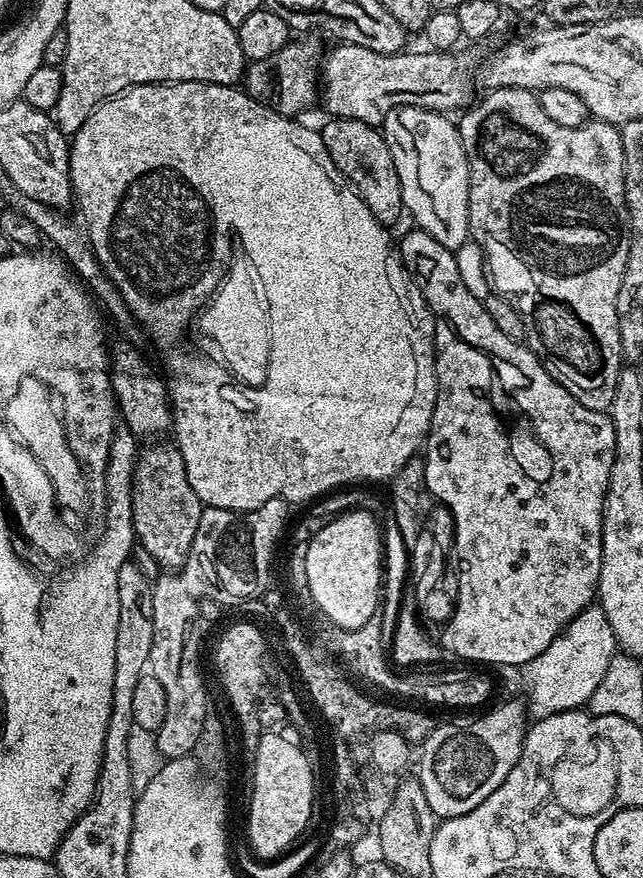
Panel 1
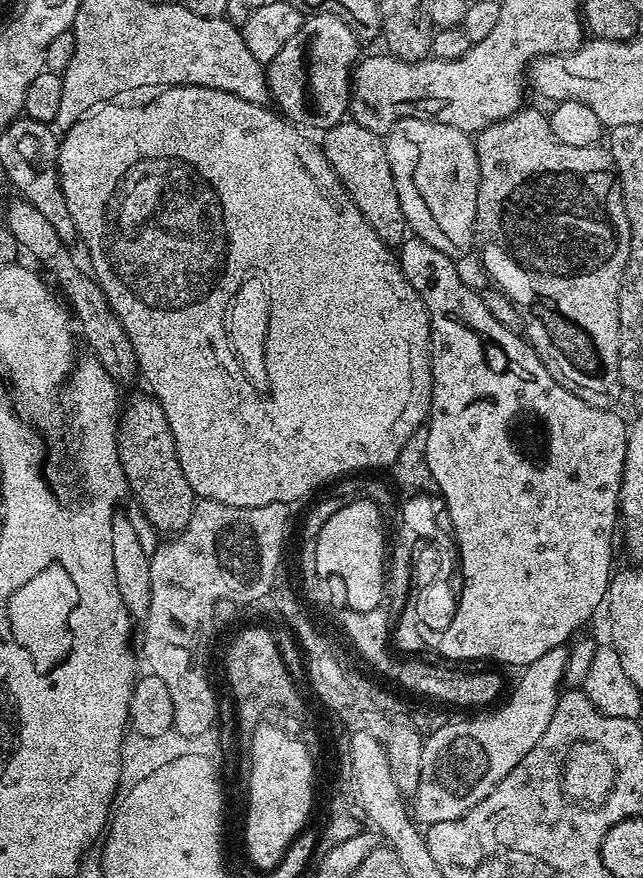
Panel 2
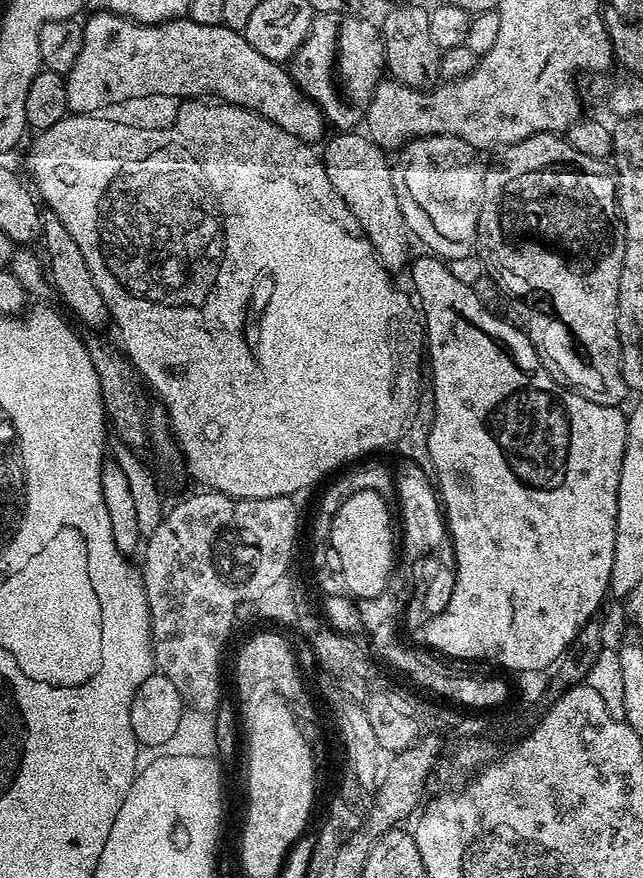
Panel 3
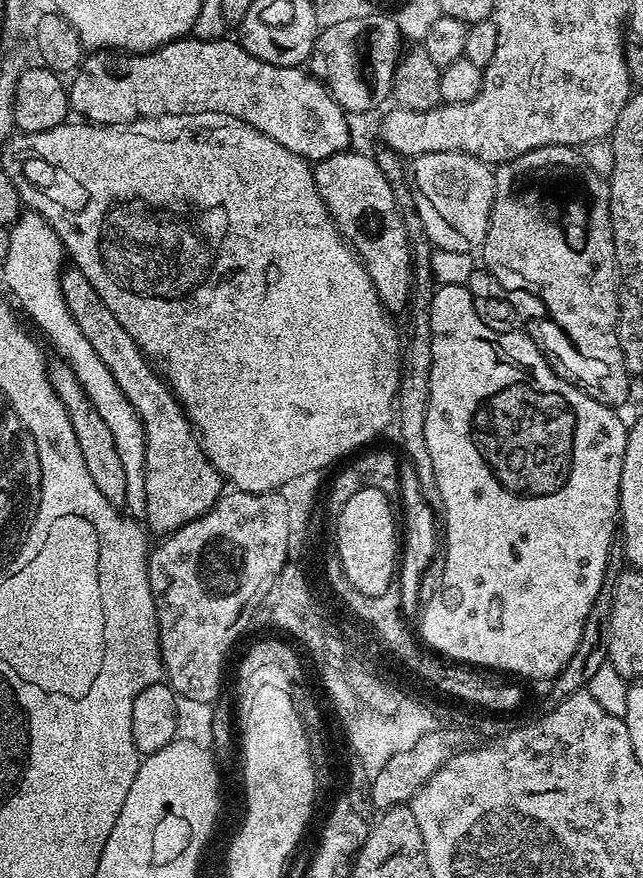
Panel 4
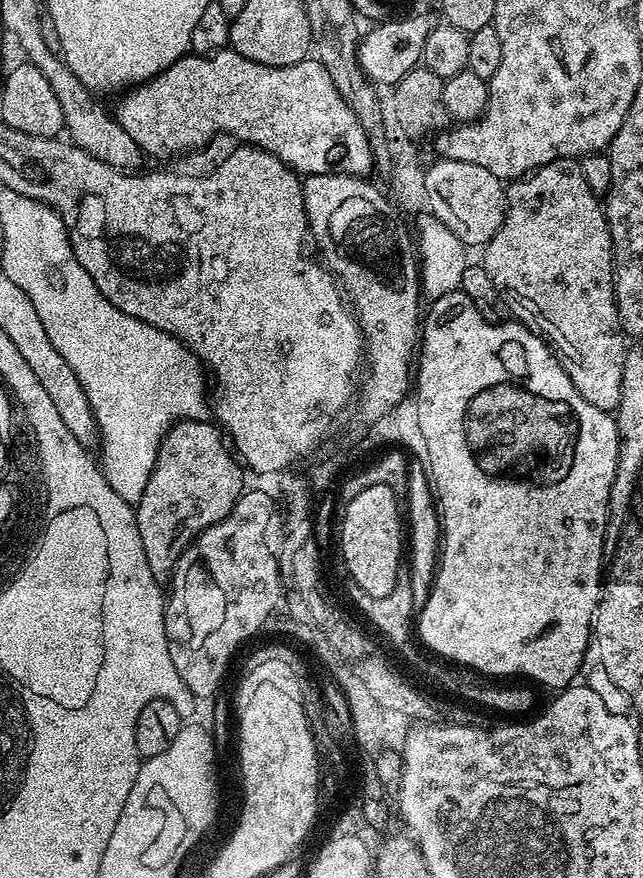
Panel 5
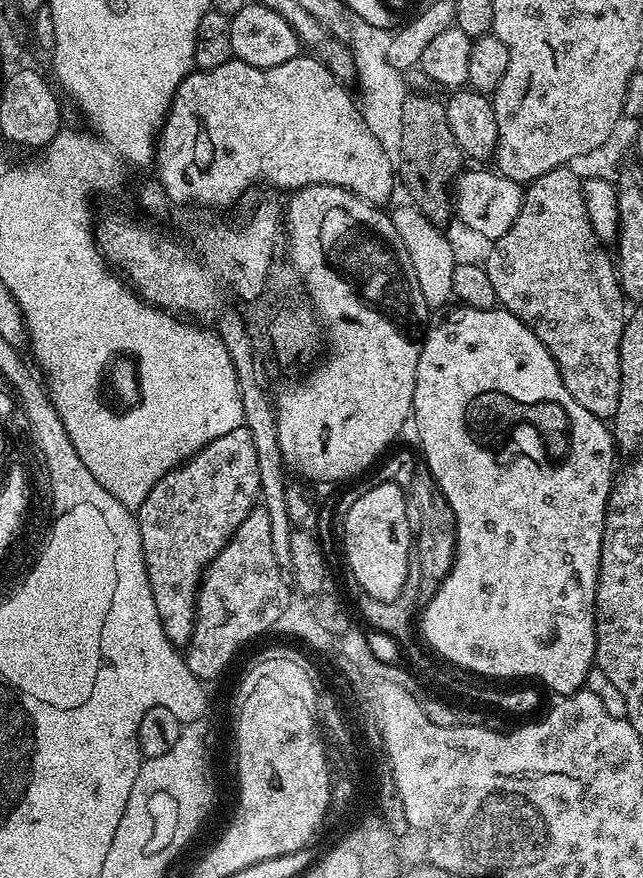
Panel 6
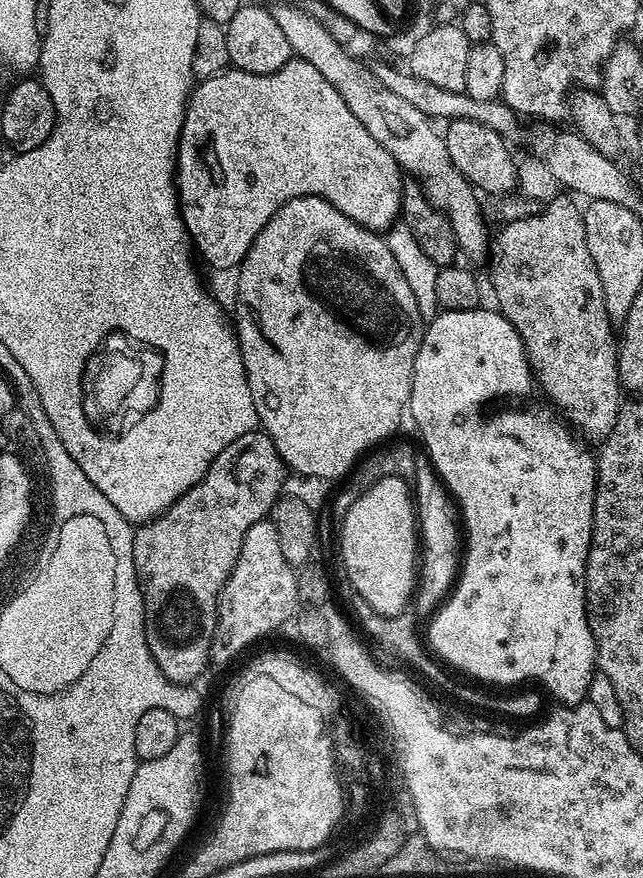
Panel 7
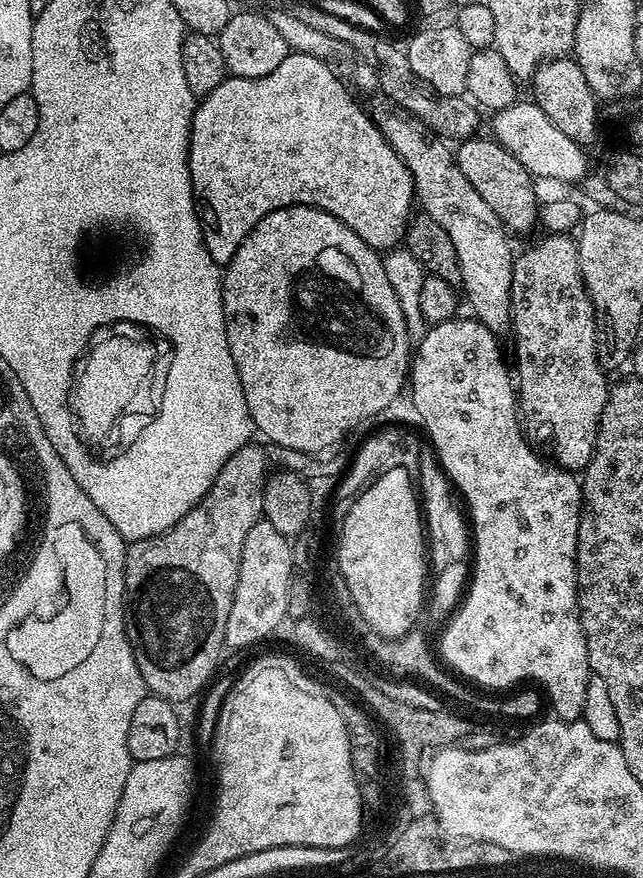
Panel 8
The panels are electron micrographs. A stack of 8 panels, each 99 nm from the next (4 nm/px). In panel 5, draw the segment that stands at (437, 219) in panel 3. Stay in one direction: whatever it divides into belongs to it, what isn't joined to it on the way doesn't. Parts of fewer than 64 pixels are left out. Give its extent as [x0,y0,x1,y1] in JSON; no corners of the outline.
[423,159,506,246]

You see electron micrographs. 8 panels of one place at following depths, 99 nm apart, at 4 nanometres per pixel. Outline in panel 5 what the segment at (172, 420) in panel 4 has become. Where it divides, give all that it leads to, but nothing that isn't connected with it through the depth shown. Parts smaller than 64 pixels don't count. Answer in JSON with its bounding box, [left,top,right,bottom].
[134,419,246,578]

